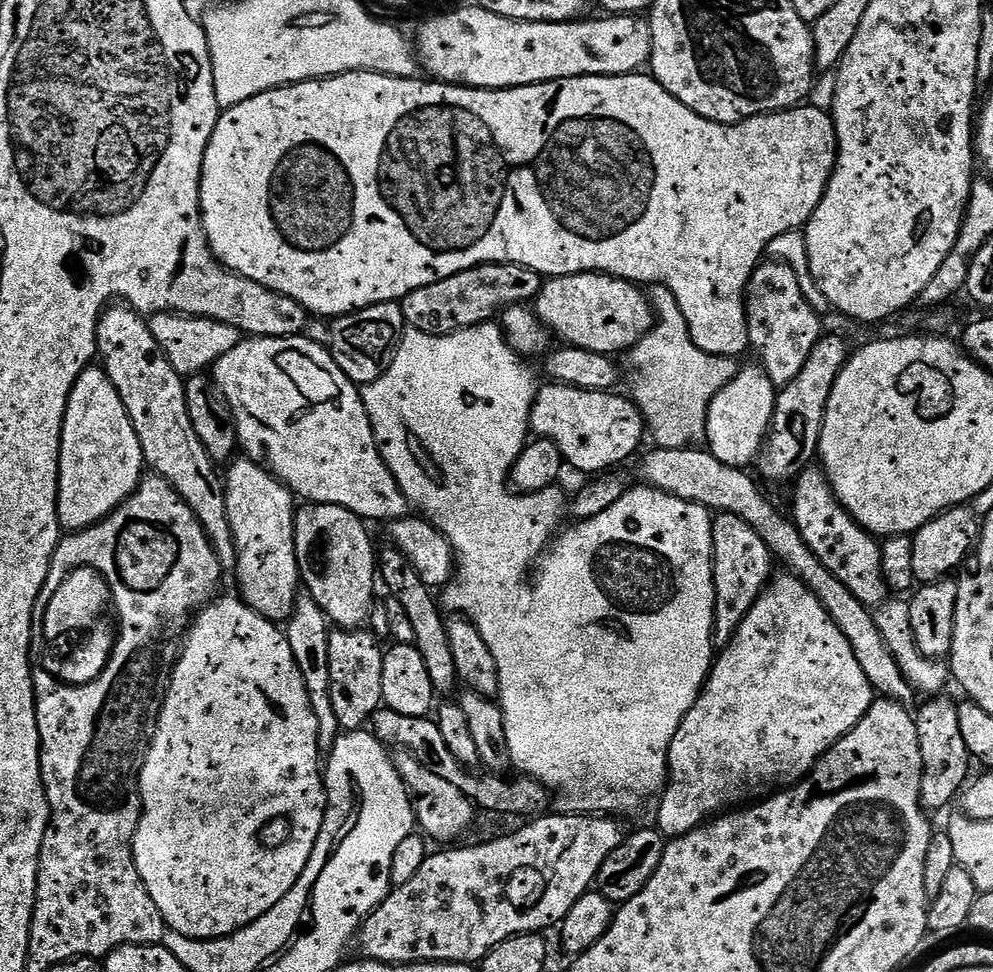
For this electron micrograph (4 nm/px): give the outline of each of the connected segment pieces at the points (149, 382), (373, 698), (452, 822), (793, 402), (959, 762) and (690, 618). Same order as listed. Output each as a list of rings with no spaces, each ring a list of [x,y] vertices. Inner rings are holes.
[[[109,306],[104,309],[96,331],[96,347],[104,372],[114,382],[122,402],[126,406],[126,414],[130,414],[134,430],[138,434],[138,442],[142,446],[144,463],[155,475],[162,477],[176,493],[190,506],[190,510],[204,527],[208,541],[212,543],[214,554],[218,558],[221,569],[232,570],[236,567],[236,544],[232,541],[230,522],[226,514],[226,498],[224,497],[225,481],[218,473],[218,465],[206,454],[206,446],[198,442],[198,434],[194,434],[194,422],[190,422],[190,414],[186,410],[185,377],[176,372],[174,366],[159,348],[149,328],[149,321],[139,312],[133,312],[127,306]]]
[[[332,630],[330,638],[330,702],[341,729],[360,730],[382,704],[382,662],[385,649],[368,630]]]
[[[397,751],[392,756],[392,764],[412,794],[412,806],[416,810],[416,823],[419,831],[429,841],[459,841],[456,839],[475,822],[476,815],[478,815],[478,809],[472,803],[472,799],[466,794],[462,794],[462,790],[458,790],[458,786],[454,786],[454,782],[446,782],[443,778],[438,778],[438,774],[426,770],[426,766],[422,766],[422,762],[418,762],[409,752]]]
[[[821,335],[814,350],[810,350],[810,358],[806,358],[806,366],[802,366],[798,378],[794,378],[794,382],[783,385],[777,391],[768,438],[764,441],[764,447],[760,449],[754,464],[754,468],[760,471],[761,481],[795,481],[799,474],[813,463],[811,460],[817,459],[830,394],[834,390],[838,374],[848,362],[849,355],[849,349],[844,349],[842,337]]]
[[[944,694],[937,696],[940,696],[937,700],[926,701],[920,712],[915,713],[918,746],[924,763],[920,805],[929,814],[942,811],[955,796],[957,799],[970,780],[970,757],[966,750],[966,741],[962,739],[962,730],[958,730],[957,701],[947,700]]]
[[[489,322],[487,324],[479,324],[473,328],[457,328],[456,331],[446,334],[445,336],[435,336],[434,334],[426,334],[422,330],[414,330],[413,328],[405,327],[404,337],[400,339],[400,349],[396,351],[394,362],[386,370],[386,374],[382,374],[382,378],[378,378],[373,384],[367,385],[363,389],[362,395],[364,405],[368,411],[368,417],[372,423],[372,429],[376,435],[376,445],[380,448],[382,458],[386,462],[386,466],[390,470],[390,474],[394,474],[394,478],[398,482],[398,486],[402,490],[402,494],[406,494],[409,505],[413,509],[416,508],[421,517],[427,520],[429,524],[441,532],[450,542],[453,553],[456,557],[454,560],[455,568],[454,575],[451,581],[444,585],[442,589],[442,604],[449,613],[465,616],[469,622],[478,630],[478,634],[482,634],[482,638],[486,638],[486,646],[490,646],[490,654],[494,654],[494,658],[498,662],[498,674],[502,677],[502,688],[505,693],[516,692],[516,724],[514,720],[514,768],[517,773],[531,776],[533,780],[539,784],[545,784],[548,789],[554,793],[554,808],[560,814],[599,814],[609,818],[625,818],[631,812],[636,812],[652,795],[661,791],[662,785],[665,783],[668,774],[668,751],[670,750],[670,742],[674,738],[674,734],[678,730],[678,726],[682,722],[682,718],[686,718],[686,714],[690,710],[690,706],[694,706],[694,702],[700,697],[700,692],[704,688],[704,682],[708,678],[708,673],[712,670],[714,663],[714,645],[712,642],[712,627],[714,626],[714,578],[712,577],[712,542],[714,539],[714,516],[707,508],[703,508],[700,504],[694,502],[686,502],[677,496],[666,494],[657,488],[647,486],[639,486],[640,488],[629,487],[627,491],[621,494],[621,497],[614,502],[612,508],[602,510],[602,514],[598,514],[589,520],[581,520],[573,523],[573,528],[568,528],[556,541],[552,544],[552,549],[544,556],[544,561],[540,564],[540,569],[536,572],[536,581],[531,584],[528,581],[528,571],[536,564],[536,559],[544,552],[544,547],[552,540],[552,535],[556,532],[556,527],[560,524],[560,519],[566,516],[566,498],[559,492],[559,487],[553,486],[542,490],[541,492],[530,492],[527,494],[517,494],[510,487],[510,477],[512,475],[512,467],[518,458],[518,454],[522,454],[525,444],[530,440],[530,414],[532,413],[532,404],[536,400],[538,391],[538,383],[532,377],[532,372],[524,364],[525,361],[515,352],[508,344],[507,335],[499,323]]]

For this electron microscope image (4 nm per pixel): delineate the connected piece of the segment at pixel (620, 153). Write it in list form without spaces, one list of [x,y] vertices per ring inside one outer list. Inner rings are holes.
[[[344,72],[340,76],[330,76],[323,80],[303,80],[300,84],[287,84],[284,88],[275,88],[269,92],[258,94],[246,102],[238,102],[238,106],[223,109],[214,126],[214,134],[210,134],[210,142],[206,146],[206,154],[202,162],[200,175],[200,221],[204,224],[204,233],[208,246],[212,249],[217,260],[237,272],[240,276],[250,278],[286,298],[294,298],[303,306],[305,312],[316,316],[349,316],[357,308],[369,308],[375,304],[390,304],[403,300],[406,294],[414,290],[422,290],[422,286],[430,286],[442,278],[450,278],[462,270],[476,268],[479,264],[517,264],[534,270],[541,278],[554,276],[573,276],[579,272],[598,272],[606,276],[617,276],[619,280],[630,280],[637,286],[655,286],[670,290],[674,294],[674,302],[678,302],[678,310],[682,310],[682,318],[686,318],[686,326],[690,330],[690,338],[698,350],[715,356],[730,356],[740,358],[749,351],[748,343],[748,313],[746,311],[745,292],[754,274],[754,270],[765,259],[768,244],[778,235],[796,229],[803,229],[818,202],[822,202],[828,179],[836,169],[836,124],[828,112],[823,112],[811,106],[787,108],[784,112],[770,112],[766,116],[755,116],[743,120],[740,124],[719,124],[710,122],[694,110],[682,106],[678,98],[670,95],[651,75],[633,74],[631,76],[579,76],[578,78],[562,78],[541,84],[527,84],[517,88],[466,88],[443,82],[428,82],[423,84],[420,78],[405,78],[402,76],[387,76],[385,72]]]

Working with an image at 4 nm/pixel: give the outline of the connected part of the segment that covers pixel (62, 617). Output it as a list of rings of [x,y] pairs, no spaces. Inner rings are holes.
[[[80,568],[75,574],[70,574],[54,590],[54,594],[49,596],[48,605],[44,611],[44,660],[42,667],[51,676],[61,680],[63,684],[89,684],[102,674],[102,670],[108,665],[108,659],[112,653],[114,643],[114,628],[108,625],[108,620],[104,617],[104,611],[109,611],[110,597],[108,595],[108,584],[100,577],[93,568]]]

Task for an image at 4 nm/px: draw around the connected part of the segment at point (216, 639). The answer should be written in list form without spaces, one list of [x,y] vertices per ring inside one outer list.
[[[233,596],[225,600],[216,598],[205,604],[196,613],[183,637],[172,670],[172,681],[168,684],[164,705],[156,719],[156,731],[152,733],[152,743],[148,745],[148,753],[140,771],[141,813],[140,828],[134,834],[132,843],[134,862],[165,925],[173,932],[189,936],[191,940],[220,940],[223,936],[233,936],[278,906],[294,882],[298,882],[302,870],[306,870],[306,862],[310,862],[310,854],[314,854],[324,814],[328,811],[328,795],[324,793],[322,775],[322,753],[318,742],[318,718],[314,718],[310,694],[306,694],[302,674],[298,674],[298,662],[294,662],[294,653],[290,651],[285,629],[258,614],[243,599]]]

